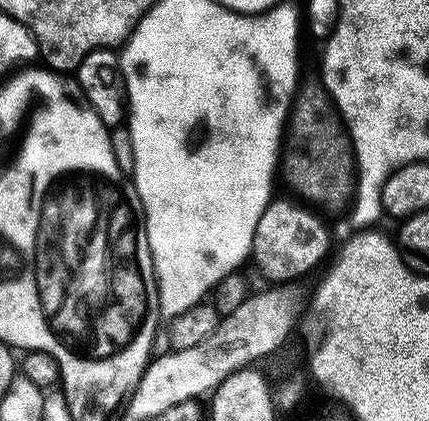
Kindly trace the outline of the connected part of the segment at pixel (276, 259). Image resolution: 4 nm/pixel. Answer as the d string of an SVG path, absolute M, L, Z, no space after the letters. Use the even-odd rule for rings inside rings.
M275 198L265 209L256 225L254 234L254 250L252 252L252 263L255 263L268 278L271 284L286 285L289 279L298 279L301 275L306 275L326 254L330 251L330 231L322 224L322 219L318 215L313 215L306 207L301 207L298 203L293 203L290 199Z

